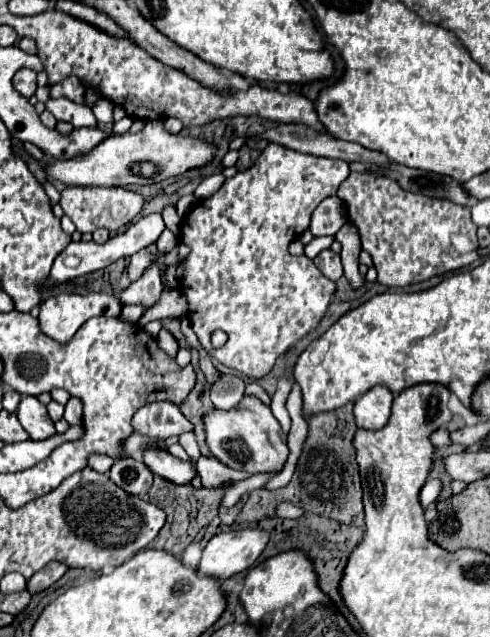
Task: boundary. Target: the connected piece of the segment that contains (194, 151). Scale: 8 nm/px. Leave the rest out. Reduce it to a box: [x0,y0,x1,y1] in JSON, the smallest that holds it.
[46,121,214,185]

